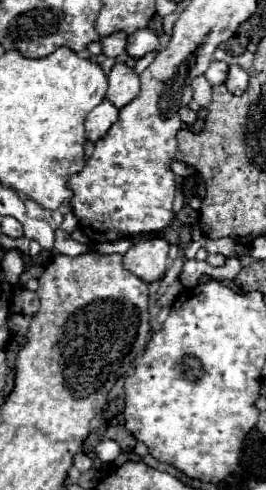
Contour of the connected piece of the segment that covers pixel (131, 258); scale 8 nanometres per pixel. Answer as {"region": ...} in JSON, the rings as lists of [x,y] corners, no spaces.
{"region":[[[160,237],[138,241],[124,255],[124,267],[146,283],[160,281],[168,267],[168,247]]]}

